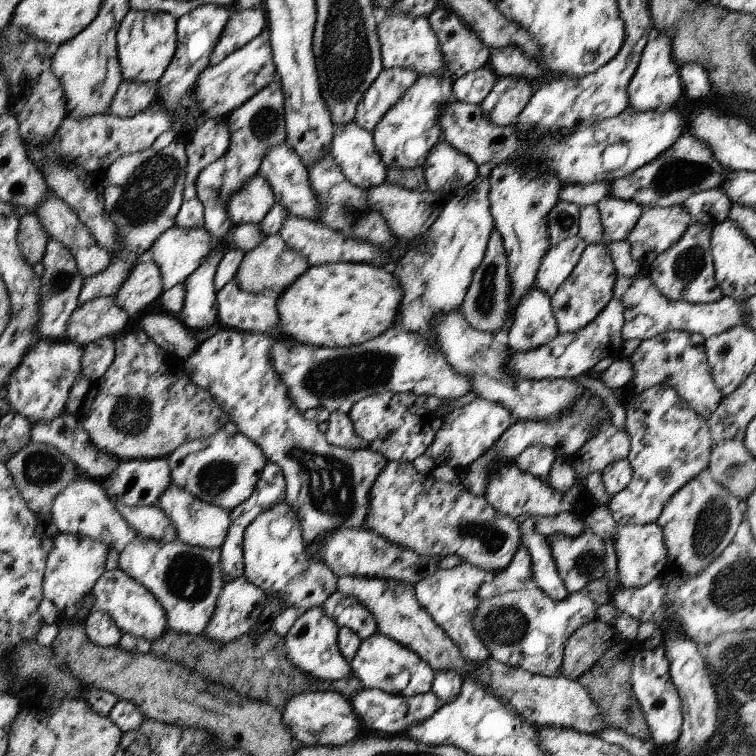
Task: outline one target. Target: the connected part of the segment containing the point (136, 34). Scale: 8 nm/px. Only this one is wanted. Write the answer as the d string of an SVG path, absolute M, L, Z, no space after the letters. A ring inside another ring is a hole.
M130 9L117 32L117 54L127 81L156 83L177 54L177 18L170 13Z

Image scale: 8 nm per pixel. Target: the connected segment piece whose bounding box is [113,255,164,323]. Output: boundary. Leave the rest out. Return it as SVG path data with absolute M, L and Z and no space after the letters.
M149 255L141 258L130 272L122 290L113 298L135 323L152 302L157 302L163 293L160 268Z

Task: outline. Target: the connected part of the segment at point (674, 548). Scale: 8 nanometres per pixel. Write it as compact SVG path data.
M707 470L672 494L657 520L664 534L670 568L678 568L688 576L706 570L706 566L726 550L742 522L742 512L738 508L740 501L724 486L714 482Z

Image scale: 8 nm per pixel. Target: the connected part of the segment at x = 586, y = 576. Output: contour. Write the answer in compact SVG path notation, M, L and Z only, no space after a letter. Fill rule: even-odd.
M583 528L577 537L571 537L563 533L550 534L546 537L550 554L554 558L558 574L569 594L576 594L586 590L586 586L594 580L604 578L604 541L596 536L590 528Z

